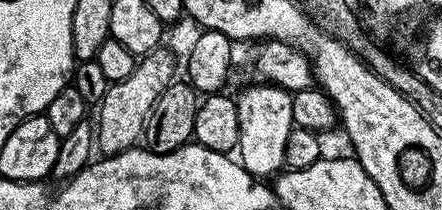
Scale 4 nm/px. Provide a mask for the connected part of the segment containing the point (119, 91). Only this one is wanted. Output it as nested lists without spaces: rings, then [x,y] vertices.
[[[158,47],[148,55],[139,57],[134,74],[130,74],[130,78],[108,85],[106,94],[98,105],[100,117],[94,120],[94,144],[99,151],[101,148],[104,156],[116,156],[128,148],[137,147],[158,94],[162,94],[162,90],[166,90],[166,86],[177,79],[176,60],[166,48]]]

